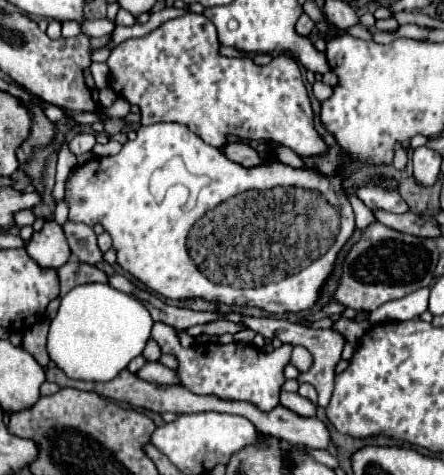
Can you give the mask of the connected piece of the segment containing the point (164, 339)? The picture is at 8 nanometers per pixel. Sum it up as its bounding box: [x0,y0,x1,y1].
[151,323,293,411]

